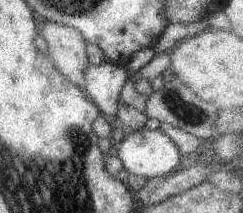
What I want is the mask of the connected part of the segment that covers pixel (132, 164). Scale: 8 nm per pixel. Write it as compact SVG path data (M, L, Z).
M139 129L133 134L123 138L119 145L113 149L118 158L124 163L124 168L133 175L139 175L142 179L160 178L181 168L181 153L179 148L160 129Z

